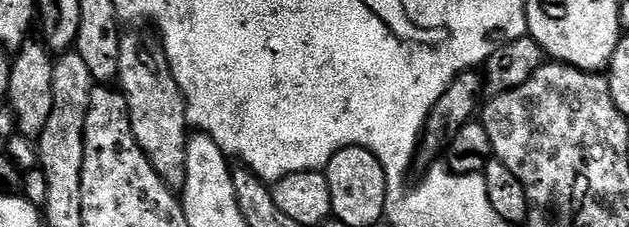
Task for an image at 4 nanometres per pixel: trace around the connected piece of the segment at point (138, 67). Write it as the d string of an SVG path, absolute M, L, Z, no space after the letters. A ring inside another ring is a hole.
M145 27L135 28L138 28L135 32L127 31L120 42L120 70L117 83L122 95L126 97L132 134L140 150L144 150L148 162L152 162L152 170L160 174L166 185L181 190L186 177L186 99L172 74L161 39L153 31L145 32L142 29Z

